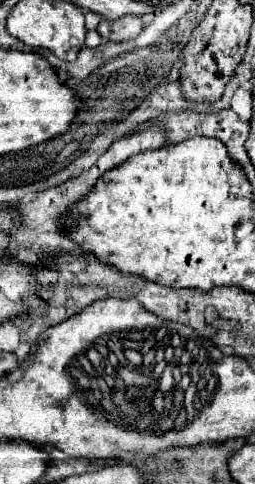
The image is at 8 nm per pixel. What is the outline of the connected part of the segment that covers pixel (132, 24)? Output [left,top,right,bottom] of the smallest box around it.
[97,16,143,42]

